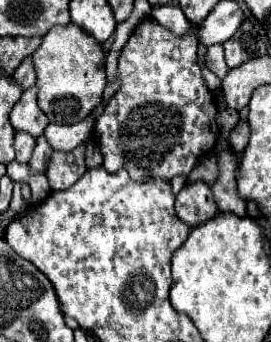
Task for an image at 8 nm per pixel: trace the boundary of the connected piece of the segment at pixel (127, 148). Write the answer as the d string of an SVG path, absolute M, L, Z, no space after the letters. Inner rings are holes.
M145 18L135 32L131 34L129 42L125 44L117 78L121 80L121 88L113 94L113 98L107 102L103 114L97 118L95 124L95 138L99 142L99 148L103 152L103 166L107 172L117 172L121 168L127 168L131 178L145 180L151 176L149 170L157 170L157 178L171 180L179 174L189 174L197 162L197 158L205 152L211 152L217 142L217 104L205 88L205 80L201 76L201 66L197 58L197 36L195 34L183 34L177 36L175 32L159 26L153 18Z

